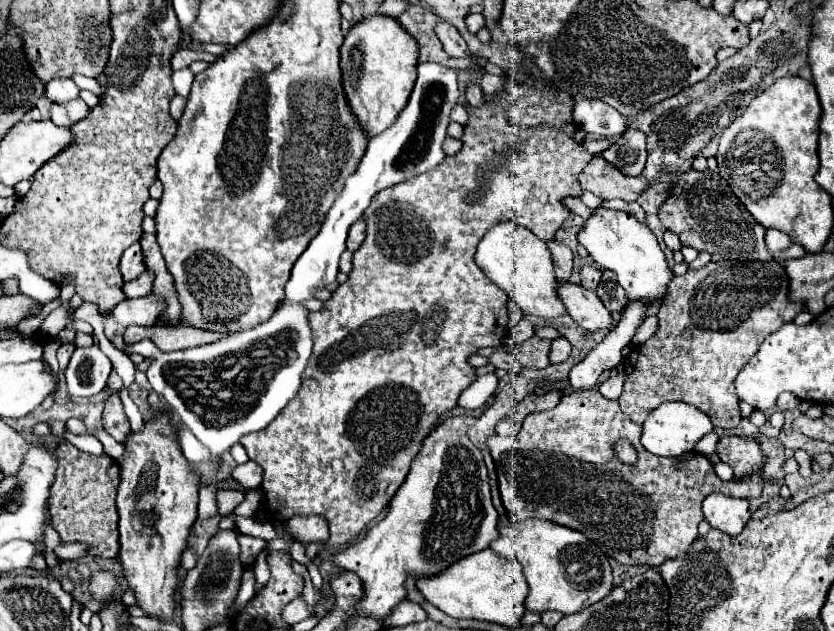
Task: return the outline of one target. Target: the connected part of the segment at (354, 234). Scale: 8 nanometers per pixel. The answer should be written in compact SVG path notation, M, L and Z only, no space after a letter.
M360 218L358 222L354 222L354 226L350 226L350 240L346 242L348 250L350 252L358 250L360 244L364 242L364 236L366 236L366 224L364 224L364 218Z

